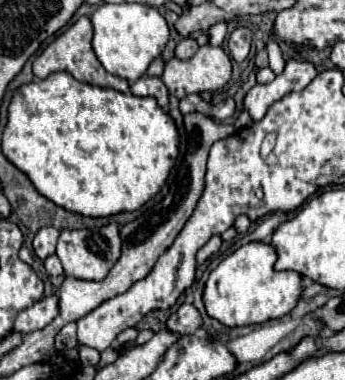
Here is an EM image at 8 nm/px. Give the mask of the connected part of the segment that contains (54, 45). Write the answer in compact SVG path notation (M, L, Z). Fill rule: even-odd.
M80 17L72 27L68 27L60 37L56 37L32 63L34 75L38 79L46 79L50 73L54 71L68 71L72 77L76 77L78 81L90 83L90 85L98 85L98 87L110 87L122 93L128 93L128 81L120 79L112 73L108 73L96 59L96 67L94 67L94 51L92 51L92 23L88 17Z

